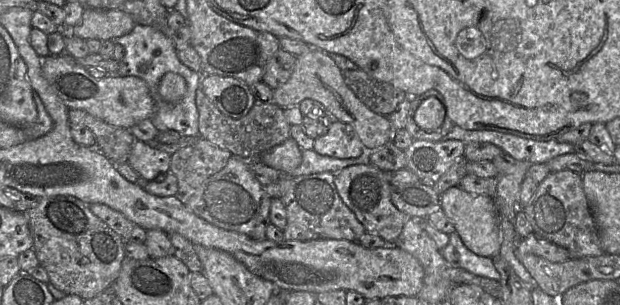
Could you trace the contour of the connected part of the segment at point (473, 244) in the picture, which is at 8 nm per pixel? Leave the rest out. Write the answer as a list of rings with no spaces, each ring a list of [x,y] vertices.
[[[459,186],[451,187],[440,195],[440,208],[455,226],[464,245],[481,257],[499,256],[501,242],[498,213],[494,199],[485,195],[472,195]]]

